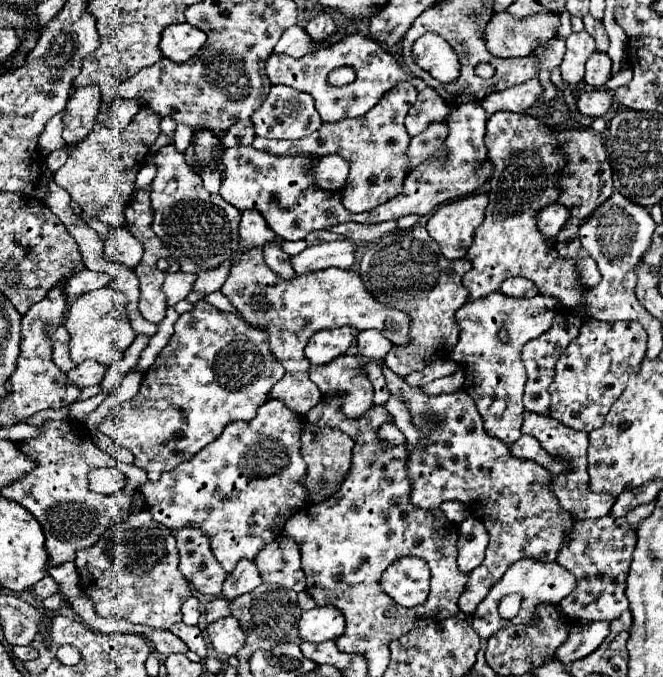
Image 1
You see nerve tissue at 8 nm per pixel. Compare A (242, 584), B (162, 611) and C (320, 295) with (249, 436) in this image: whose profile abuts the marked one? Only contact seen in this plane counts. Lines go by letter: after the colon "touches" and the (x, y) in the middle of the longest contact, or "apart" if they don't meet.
A: touches (239, 561)
B: touches (157, 521)
C: touches (286, 406)

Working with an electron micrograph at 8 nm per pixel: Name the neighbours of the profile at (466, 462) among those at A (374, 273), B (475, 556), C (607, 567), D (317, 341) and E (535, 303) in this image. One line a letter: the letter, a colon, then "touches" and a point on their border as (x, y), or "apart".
A: touches (391, 371)
B: touches (487, 543)
C: touches (563, 540)
D: apart
E: touches (482, 419)

